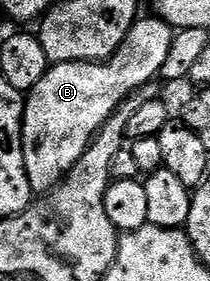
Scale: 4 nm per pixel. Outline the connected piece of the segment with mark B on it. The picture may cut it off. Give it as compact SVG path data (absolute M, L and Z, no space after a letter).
M156 17L138 18L123 45L103 63L54 63L25 102L21 140L24 167L36 196L49 194L69 174L118 107L160 76L171 53L174 30Z

